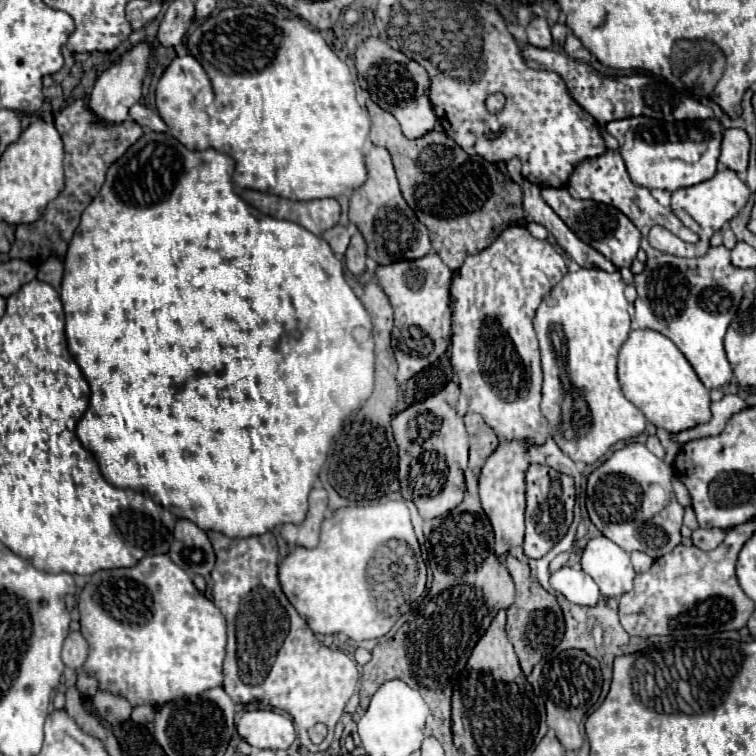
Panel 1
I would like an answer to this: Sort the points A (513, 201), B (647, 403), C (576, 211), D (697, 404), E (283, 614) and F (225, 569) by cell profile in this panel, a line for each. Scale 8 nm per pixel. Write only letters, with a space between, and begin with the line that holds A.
A
B D
C
E F

